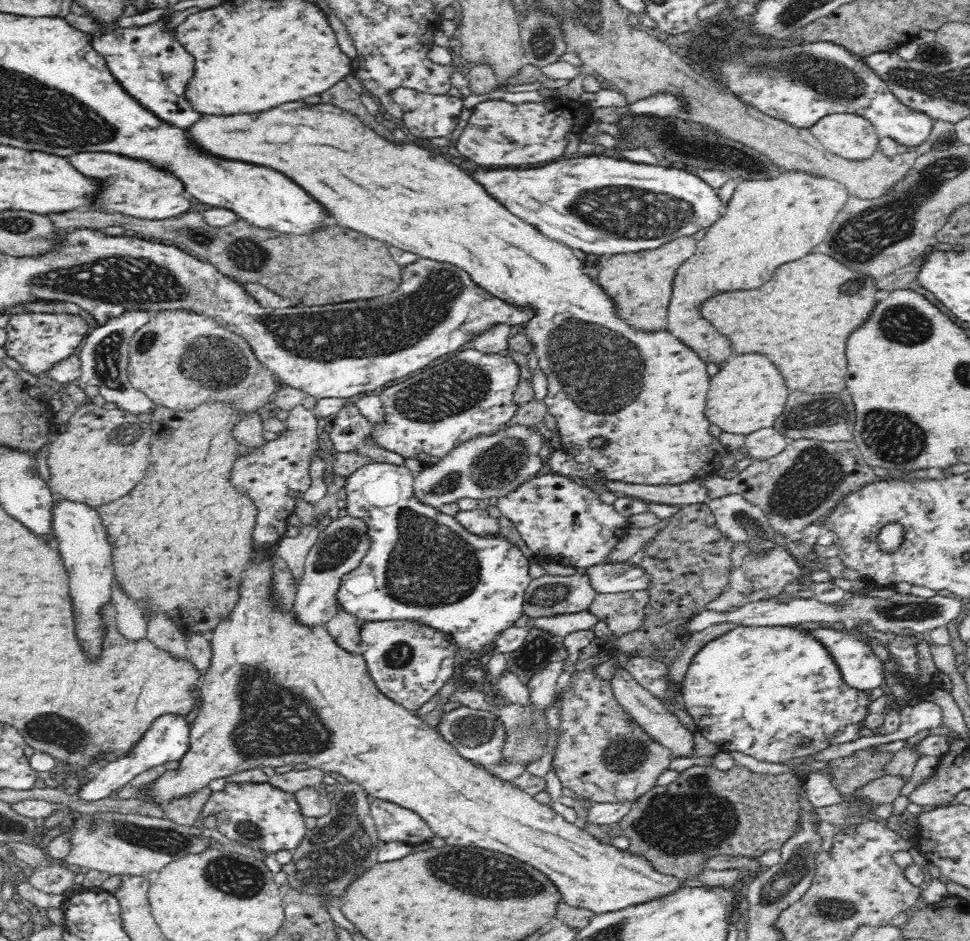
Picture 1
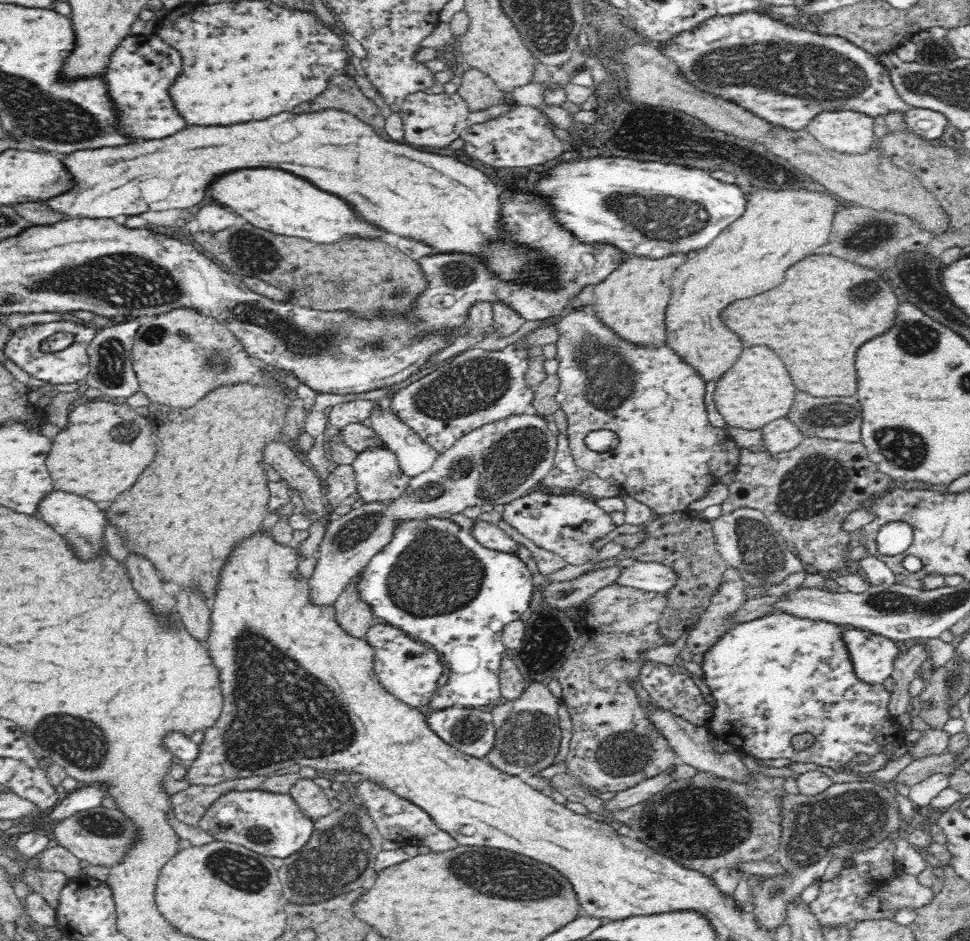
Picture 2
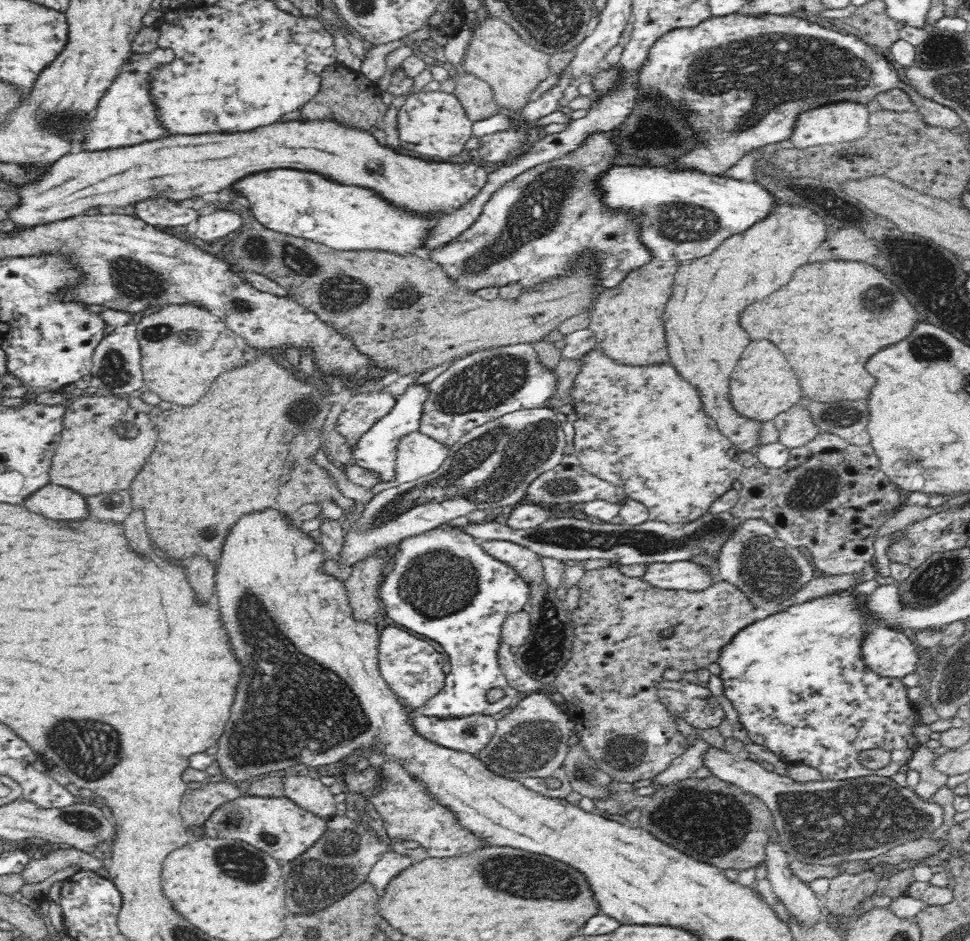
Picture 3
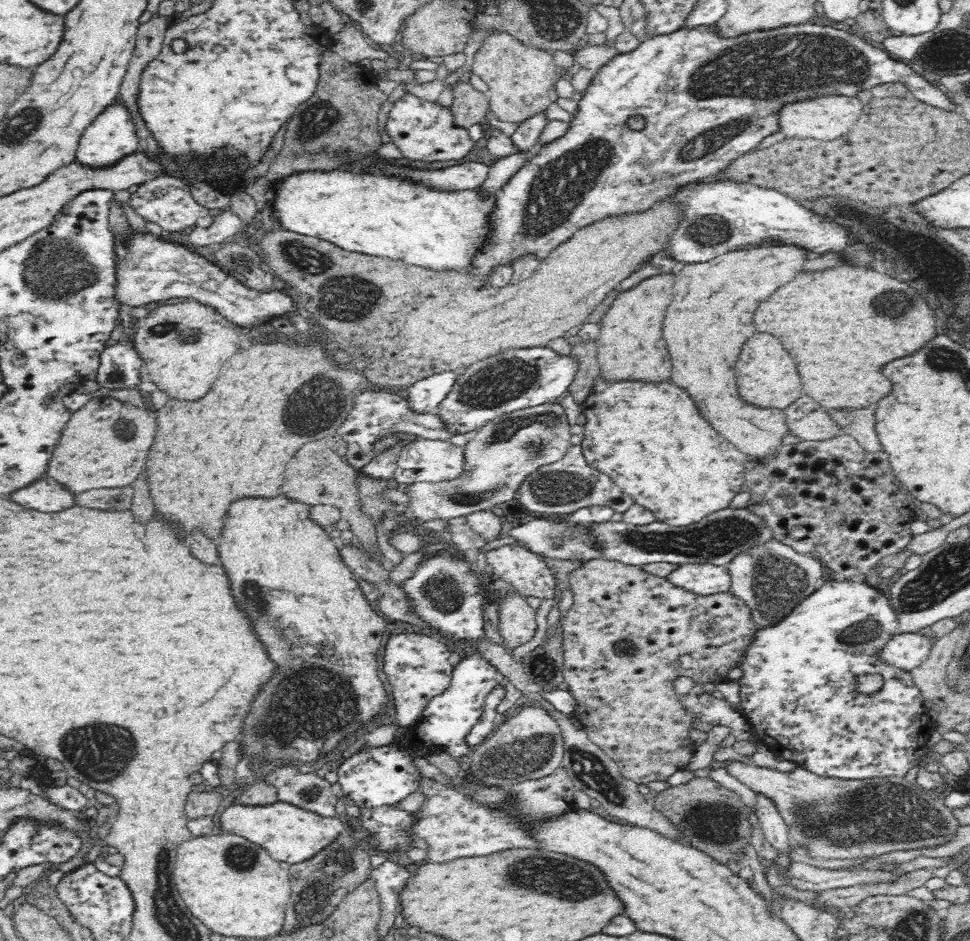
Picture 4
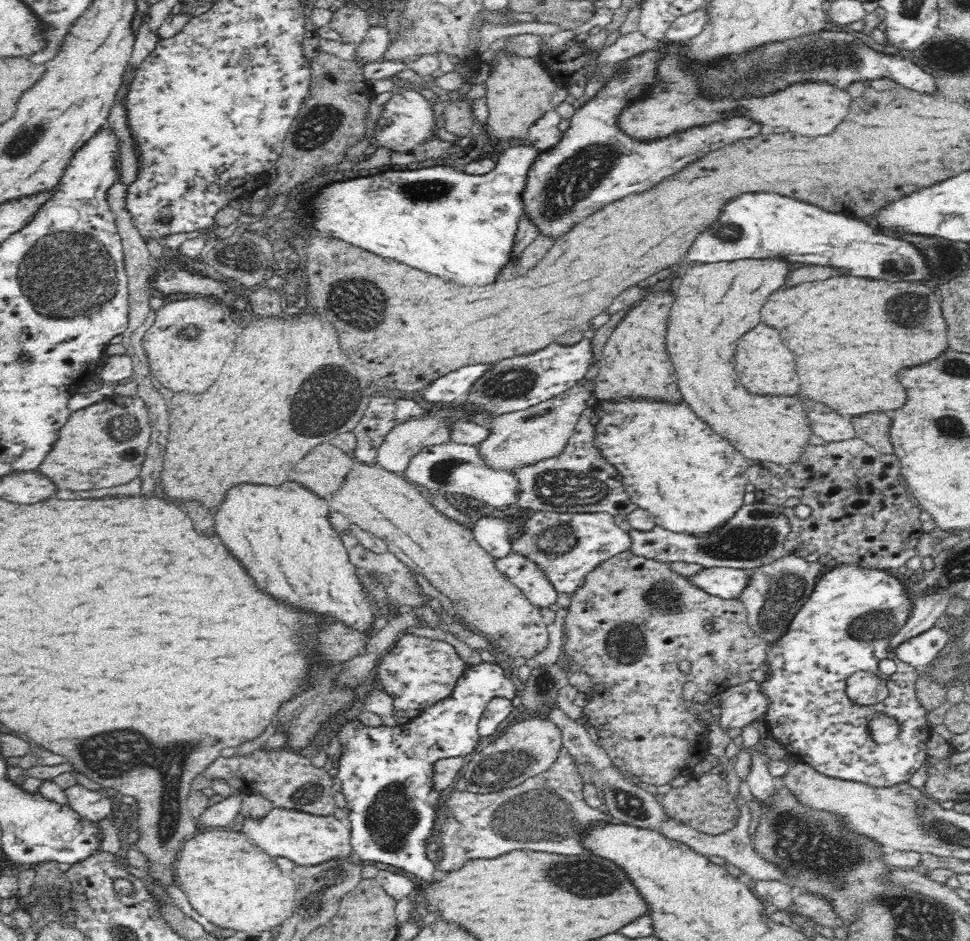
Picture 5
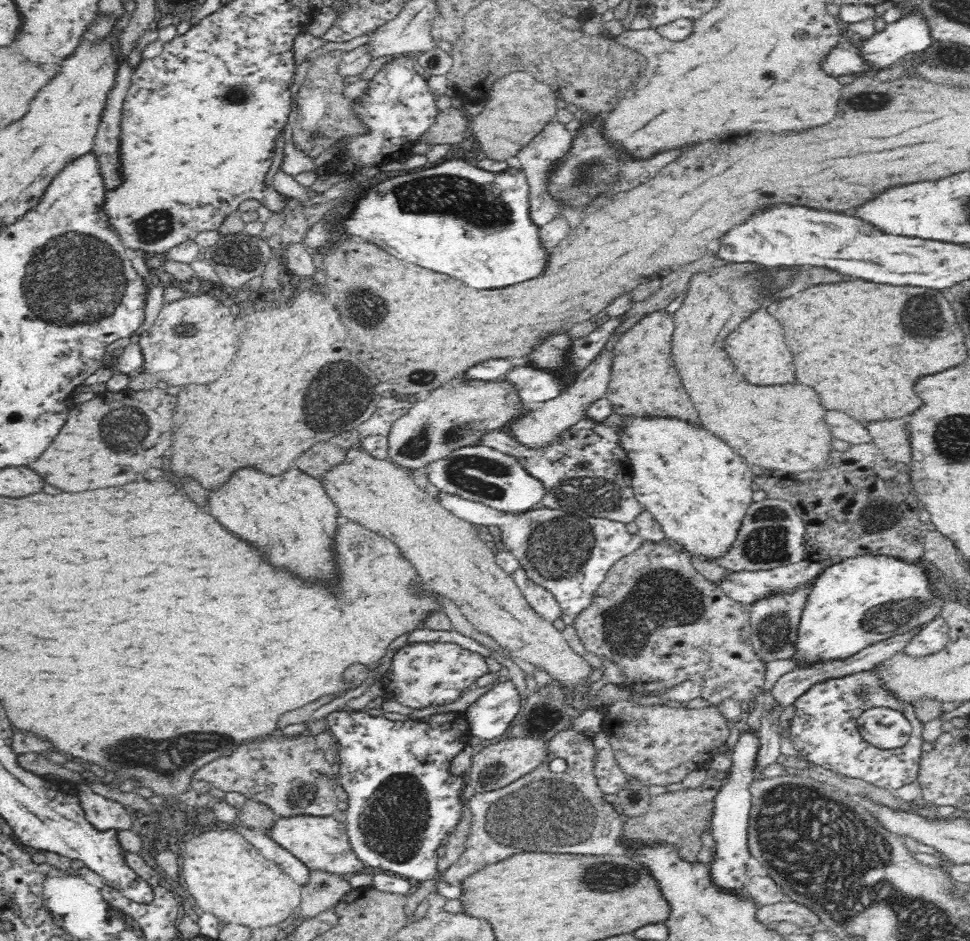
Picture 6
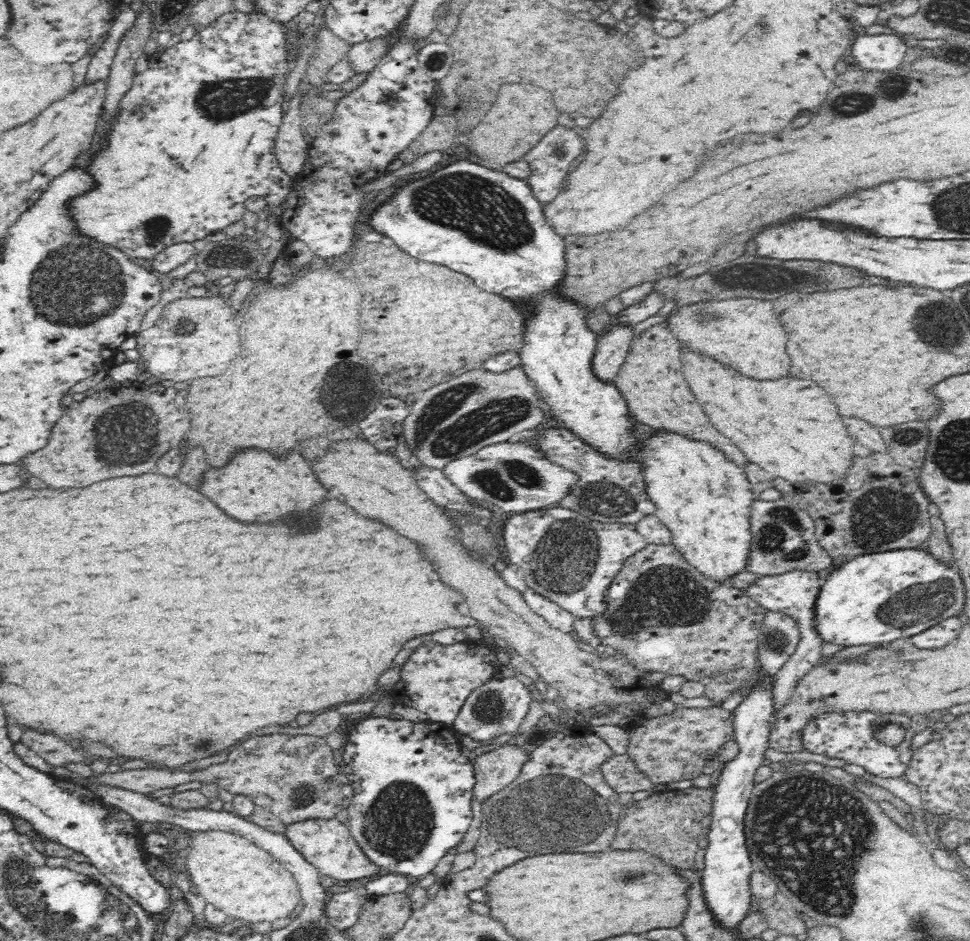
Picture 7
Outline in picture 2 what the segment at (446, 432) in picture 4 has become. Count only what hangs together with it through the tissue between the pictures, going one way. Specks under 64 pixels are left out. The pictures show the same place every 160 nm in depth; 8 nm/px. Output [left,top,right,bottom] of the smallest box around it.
[328,399,378,430]

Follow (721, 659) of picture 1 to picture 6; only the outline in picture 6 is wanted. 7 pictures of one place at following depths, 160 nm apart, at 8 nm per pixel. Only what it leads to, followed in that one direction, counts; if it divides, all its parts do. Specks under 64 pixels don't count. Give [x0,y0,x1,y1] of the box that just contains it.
[789,554,946,791]

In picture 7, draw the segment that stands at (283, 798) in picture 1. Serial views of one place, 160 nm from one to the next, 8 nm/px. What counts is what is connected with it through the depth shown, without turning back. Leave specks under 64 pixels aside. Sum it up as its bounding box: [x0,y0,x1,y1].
[284,819,380,884]

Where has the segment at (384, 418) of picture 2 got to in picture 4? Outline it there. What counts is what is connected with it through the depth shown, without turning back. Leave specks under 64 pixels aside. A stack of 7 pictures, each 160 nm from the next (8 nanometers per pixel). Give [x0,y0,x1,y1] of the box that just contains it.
[391,438,466,484]

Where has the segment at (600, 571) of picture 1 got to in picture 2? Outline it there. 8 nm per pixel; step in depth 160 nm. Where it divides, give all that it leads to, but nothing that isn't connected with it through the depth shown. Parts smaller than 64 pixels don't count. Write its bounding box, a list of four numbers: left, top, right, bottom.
[617,561,678,593]

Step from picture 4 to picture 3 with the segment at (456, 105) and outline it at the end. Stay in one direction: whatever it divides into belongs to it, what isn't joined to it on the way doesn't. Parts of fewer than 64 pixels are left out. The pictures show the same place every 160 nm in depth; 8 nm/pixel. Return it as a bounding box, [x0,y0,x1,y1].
[453,71,502,121]

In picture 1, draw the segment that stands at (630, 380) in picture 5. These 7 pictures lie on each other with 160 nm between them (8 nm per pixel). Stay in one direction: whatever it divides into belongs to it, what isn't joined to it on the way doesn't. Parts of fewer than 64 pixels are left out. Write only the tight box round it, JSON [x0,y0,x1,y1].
[594,237,696,332]

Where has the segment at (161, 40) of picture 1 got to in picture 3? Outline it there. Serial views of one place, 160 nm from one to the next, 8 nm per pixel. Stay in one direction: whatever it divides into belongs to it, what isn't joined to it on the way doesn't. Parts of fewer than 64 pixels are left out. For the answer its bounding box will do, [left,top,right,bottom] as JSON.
[82,47,175,152]

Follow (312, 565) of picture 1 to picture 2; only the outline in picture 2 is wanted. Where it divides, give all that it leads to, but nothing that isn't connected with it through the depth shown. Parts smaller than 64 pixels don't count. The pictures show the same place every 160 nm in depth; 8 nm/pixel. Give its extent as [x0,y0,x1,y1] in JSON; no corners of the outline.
[310,411,558,604]

